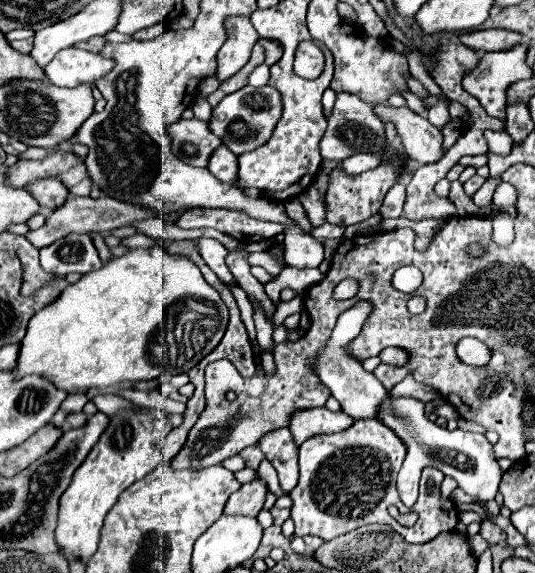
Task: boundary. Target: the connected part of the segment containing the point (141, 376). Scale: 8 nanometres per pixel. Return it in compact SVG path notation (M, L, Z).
M156 244L156 248L136 248L136 250L132 248L124 256L116 256L116 258L104 262L100 270L84 274L76 284L70 284L68 290L64 290L60 294L60 300L54 300L52 304L48 304L48 308L42 308L30 320L28 332L22 340L16 376L20 378L20 376L26 376L26 374L44 374L60 390L76 392L76 390L88 390L88 388L106 388L106 386L114 386L114 384L120 384L120 382L152 380L152 378L158 378L160 374L182 374L182 372L188 372L192 366L196 366L206 354L210 354L218 346L218 342L222 340L222 336L226 332L226 326L228 326L228 308L226 308L226 304L222 302L218 292L210 284L206 284L206 280L202 278L200 268L192 260L188 260L186 256L168 254L160 244Z

